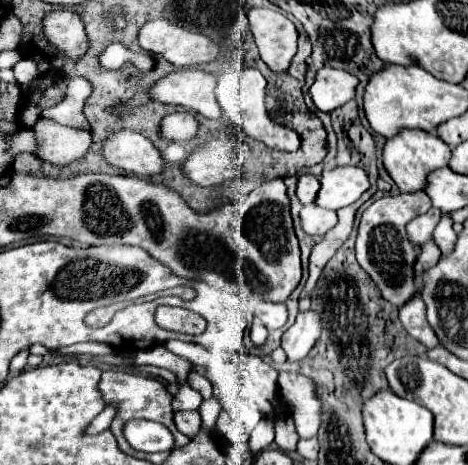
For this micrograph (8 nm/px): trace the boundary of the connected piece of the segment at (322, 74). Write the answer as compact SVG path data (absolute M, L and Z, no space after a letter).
M324 67L316 73L316 81L310 87L310 97L318 111L330 113L342 103L354 97L358 79L342 69Z

